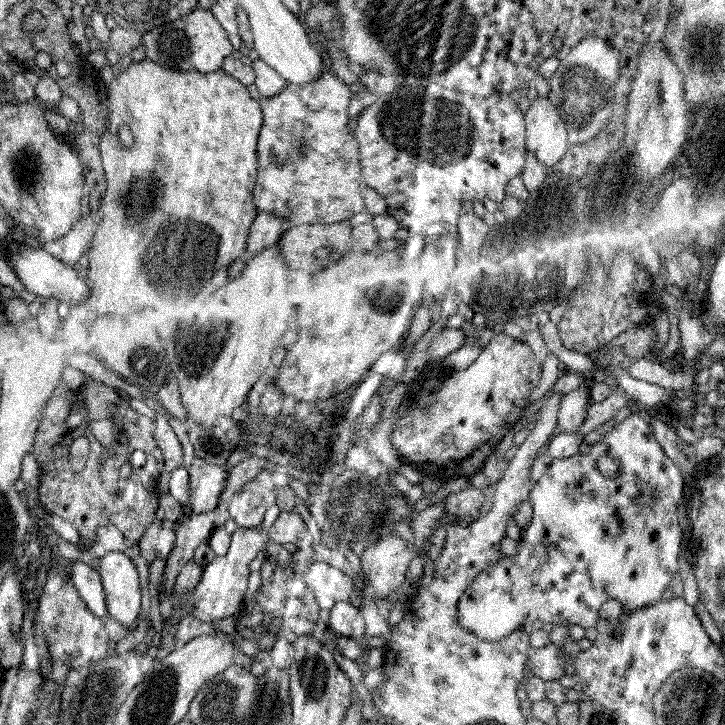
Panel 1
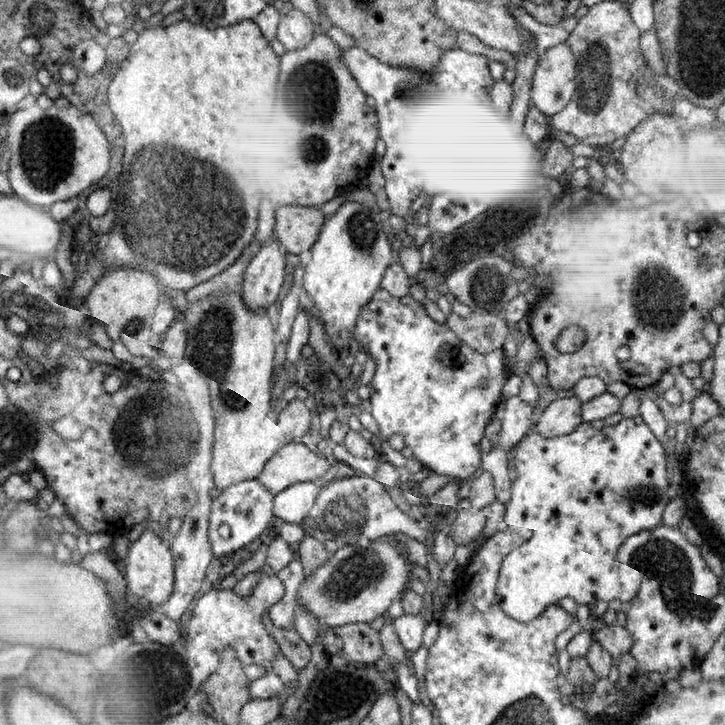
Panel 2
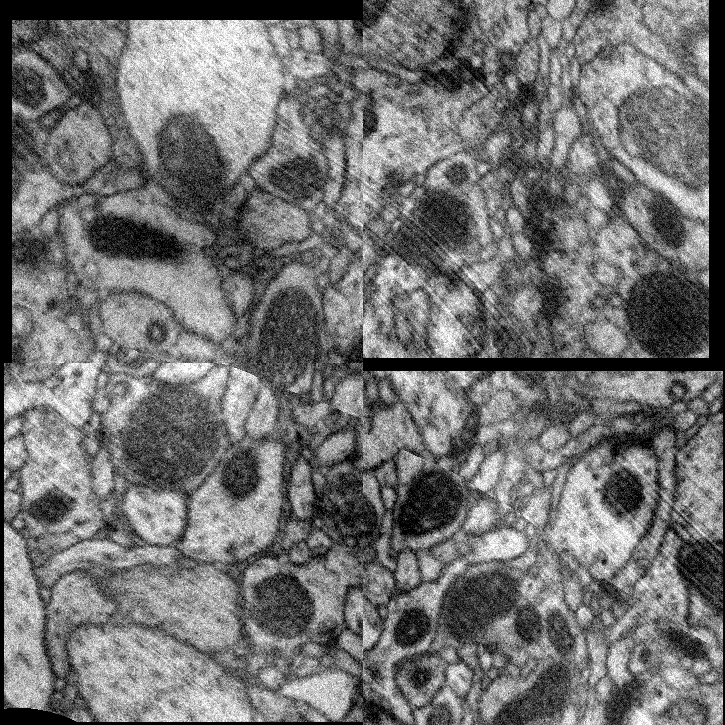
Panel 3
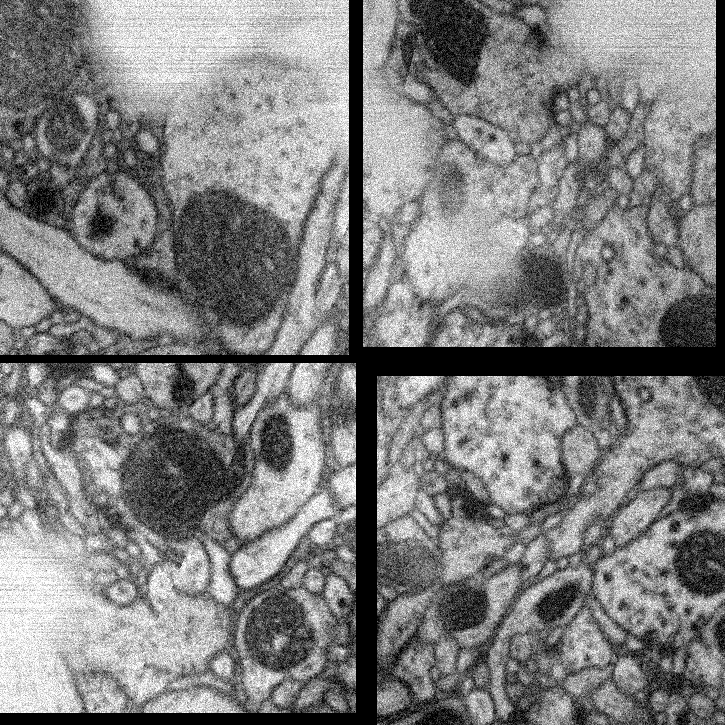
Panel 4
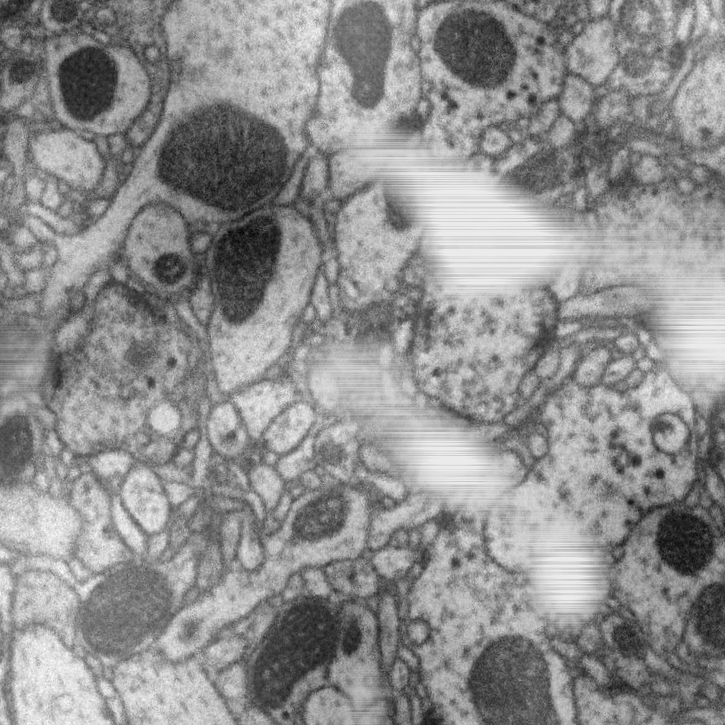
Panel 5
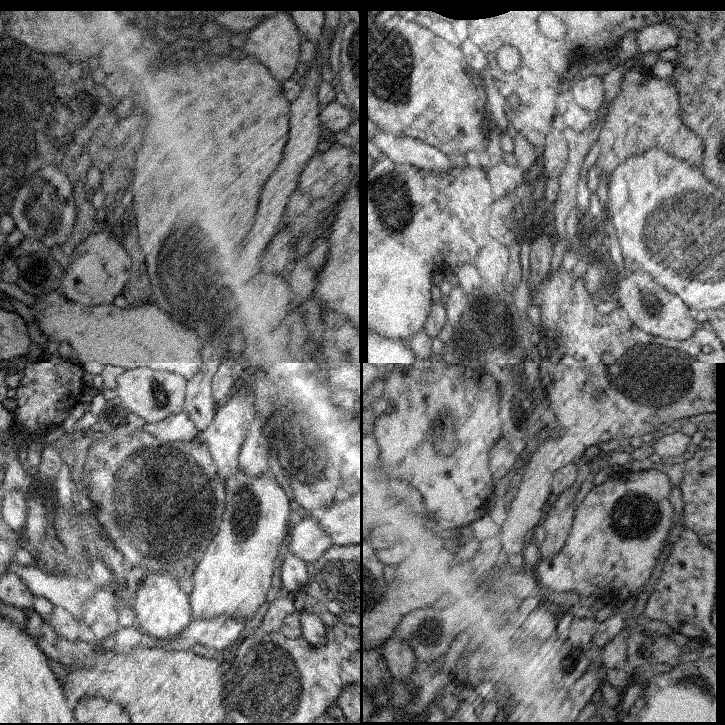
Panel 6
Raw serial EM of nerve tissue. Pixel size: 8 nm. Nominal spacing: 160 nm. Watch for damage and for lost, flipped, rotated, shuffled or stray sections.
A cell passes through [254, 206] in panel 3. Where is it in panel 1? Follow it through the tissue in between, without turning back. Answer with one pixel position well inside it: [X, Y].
[311, 246]

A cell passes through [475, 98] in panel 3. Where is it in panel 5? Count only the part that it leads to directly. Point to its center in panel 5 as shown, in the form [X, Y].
[377, 232]

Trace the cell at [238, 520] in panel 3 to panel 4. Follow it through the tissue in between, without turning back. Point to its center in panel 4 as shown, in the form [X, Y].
[290, 452]

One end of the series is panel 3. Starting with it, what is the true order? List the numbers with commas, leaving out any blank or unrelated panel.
3, 6, 4, 2, 5, 1

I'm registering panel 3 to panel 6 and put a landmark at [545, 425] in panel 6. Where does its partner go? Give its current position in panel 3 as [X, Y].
[528, 353]

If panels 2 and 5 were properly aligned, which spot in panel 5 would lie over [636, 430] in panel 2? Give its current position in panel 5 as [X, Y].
[667, 392]

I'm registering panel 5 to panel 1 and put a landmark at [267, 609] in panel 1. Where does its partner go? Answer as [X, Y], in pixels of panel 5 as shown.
[301, 546]

